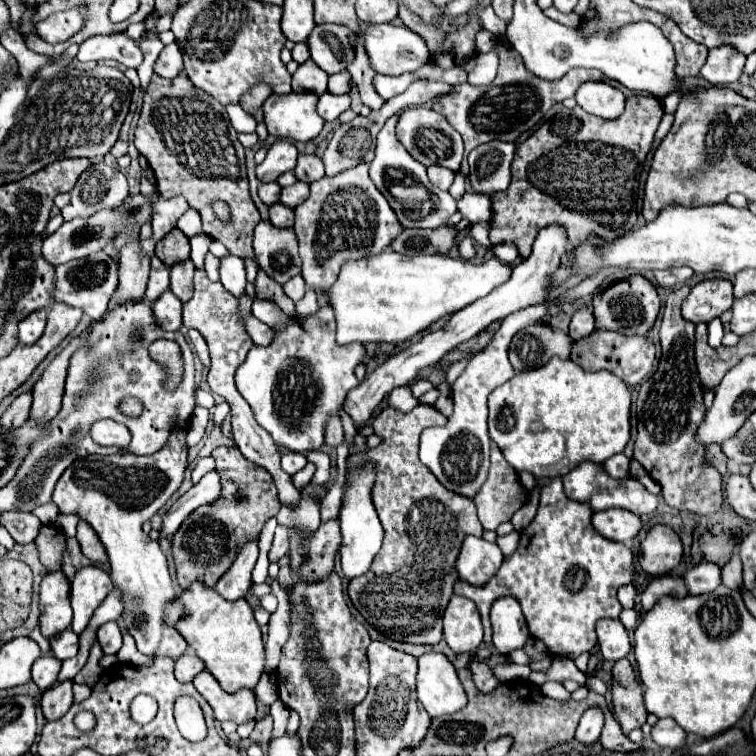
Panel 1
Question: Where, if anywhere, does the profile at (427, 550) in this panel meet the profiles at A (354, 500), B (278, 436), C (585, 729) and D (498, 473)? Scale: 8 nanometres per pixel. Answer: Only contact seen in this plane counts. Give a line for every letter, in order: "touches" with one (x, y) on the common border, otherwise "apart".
A: touches (376, 513)
B: apart
C: apart
D: touches (477, 514)

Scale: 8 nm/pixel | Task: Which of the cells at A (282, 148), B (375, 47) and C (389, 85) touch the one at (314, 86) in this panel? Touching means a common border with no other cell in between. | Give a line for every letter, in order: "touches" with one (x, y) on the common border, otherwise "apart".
A: apart
B: apart
C: apart

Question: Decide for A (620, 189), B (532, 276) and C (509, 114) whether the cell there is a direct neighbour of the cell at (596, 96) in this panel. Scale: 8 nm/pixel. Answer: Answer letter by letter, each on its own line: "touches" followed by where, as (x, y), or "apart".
A: touches (601, 116)
B: apart
C: touches (585, 82)

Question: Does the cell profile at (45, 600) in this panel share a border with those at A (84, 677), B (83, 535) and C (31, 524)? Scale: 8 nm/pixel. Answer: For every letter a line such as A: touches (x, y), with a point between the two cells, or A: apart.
A: apart
B: apart
C: apart

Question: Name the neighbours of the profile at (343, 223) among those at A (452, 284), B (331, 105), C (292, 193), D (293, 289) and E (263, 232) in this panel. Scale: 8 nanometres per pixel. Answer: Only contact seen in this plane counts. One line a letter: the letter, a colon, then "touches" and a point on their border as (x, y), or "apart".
A: touches (352, 261)
B: apart
C: touches (305, 198)
D: touches (304, 280)
E: touches (297, 248)

